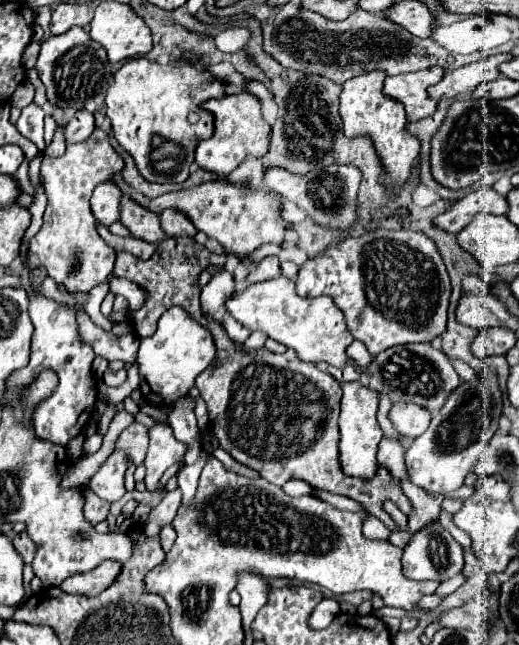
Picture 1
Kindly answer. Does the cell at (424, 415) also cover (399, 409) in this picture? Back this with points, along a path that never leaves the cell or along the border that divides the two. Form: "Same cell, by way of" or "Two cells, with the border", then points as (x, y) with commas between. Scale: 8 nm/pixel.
Same cell, by way of (412, 414)

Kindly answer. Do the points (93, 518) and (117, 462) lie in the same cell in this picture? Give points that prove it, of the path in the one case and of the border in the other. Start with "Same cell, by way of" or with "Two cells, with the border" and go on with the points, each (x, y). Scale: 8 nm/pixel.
Two cells, with the border (89, 481), (90, 488), (100, 498), (102, 498), (102, 500), (105, 500), (106, 502), (109, 502), (111, 504)

